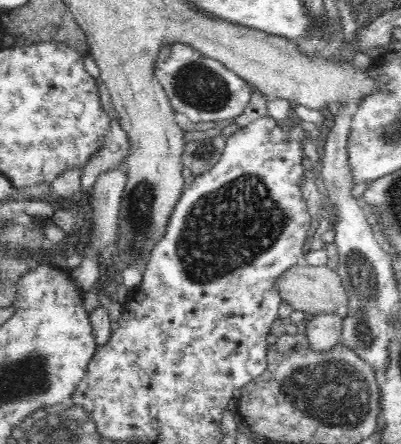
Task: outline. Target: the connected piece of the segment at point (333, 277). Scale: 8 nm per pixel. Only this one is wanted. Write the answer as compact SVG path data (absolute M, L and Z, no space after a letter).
M302 261L298 262L288 268L286 272L282 272L272 283L278 289L278 295L280 295L282 302L290 305L292 310L301 310L307 317L322 312L336 312L338 315L345 316L348 295L342 287L342 281L337 271L326 265L310 266Z

